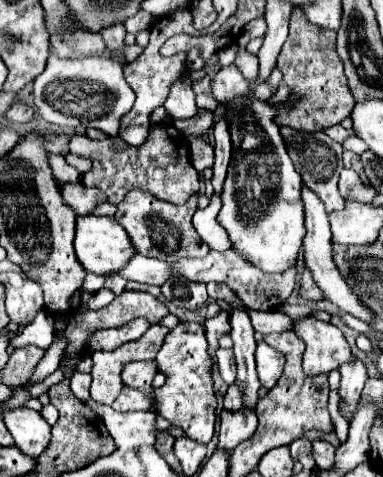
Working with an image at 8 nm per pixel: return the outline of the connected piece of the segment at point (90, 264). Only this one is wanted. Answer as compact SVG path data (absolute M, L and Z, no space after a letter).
M78 216L74 248L84 270L98 276L110 276L120 272L126 266L126 262L130 262L130 256L138 254L126 230L118 226L116 218L108 218L108 216Z

